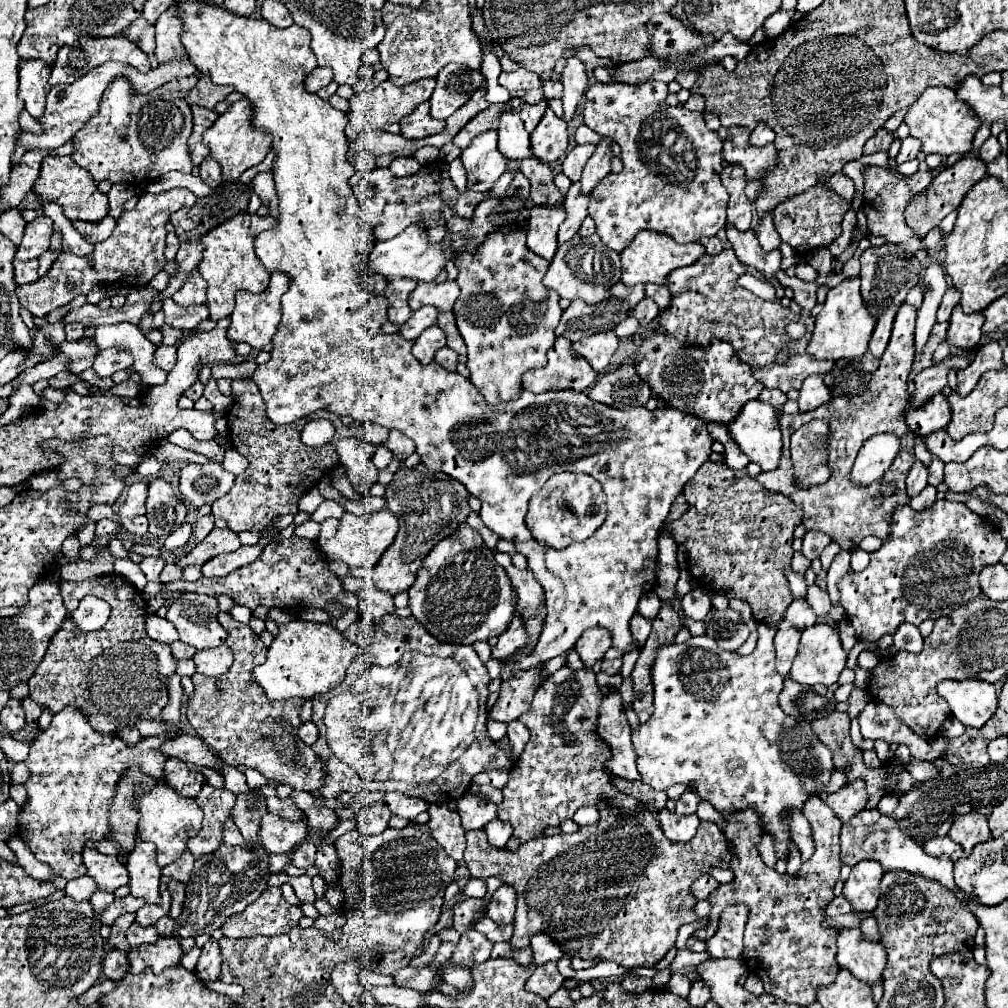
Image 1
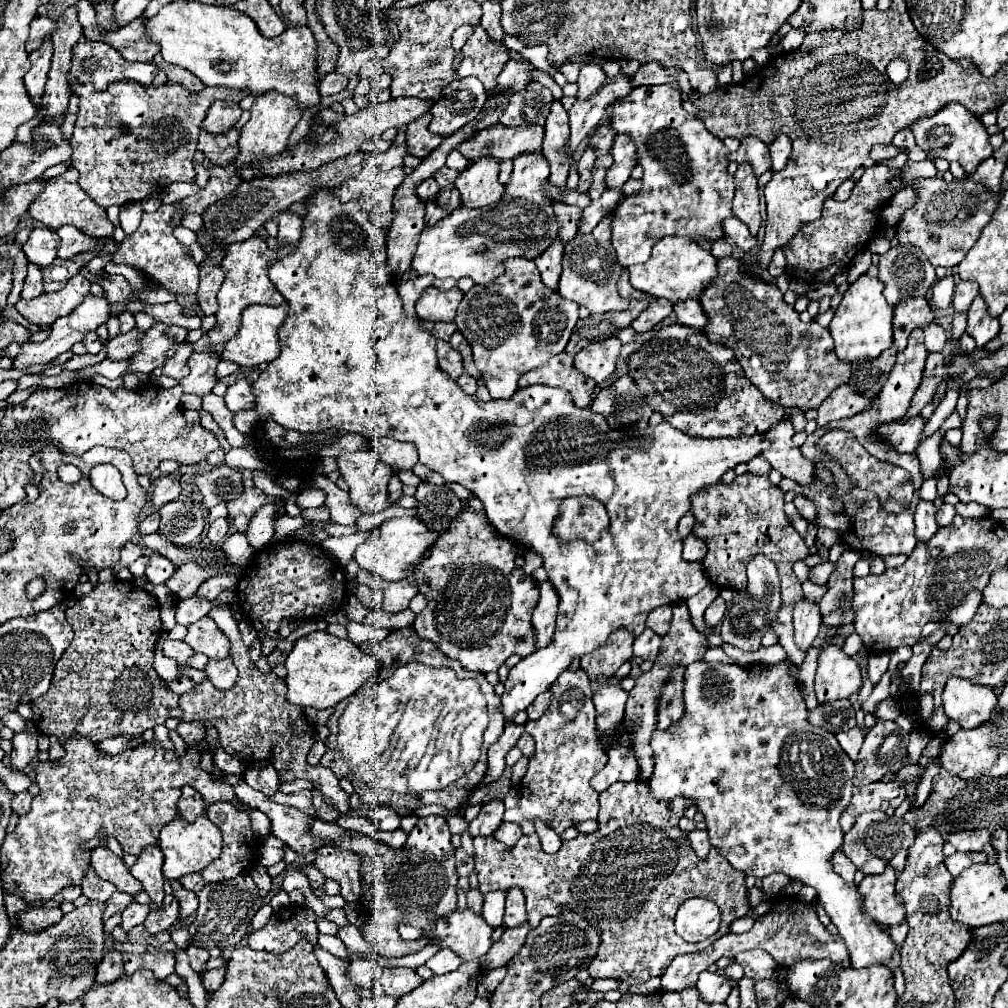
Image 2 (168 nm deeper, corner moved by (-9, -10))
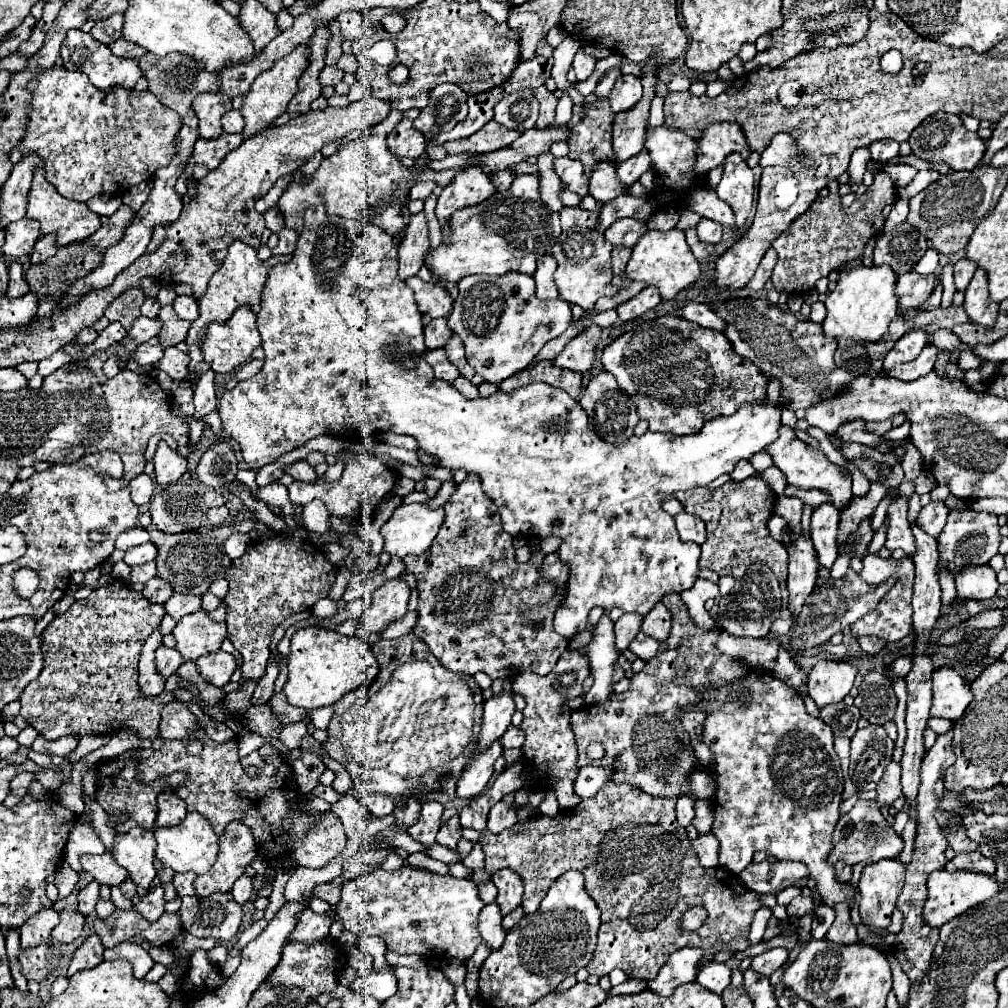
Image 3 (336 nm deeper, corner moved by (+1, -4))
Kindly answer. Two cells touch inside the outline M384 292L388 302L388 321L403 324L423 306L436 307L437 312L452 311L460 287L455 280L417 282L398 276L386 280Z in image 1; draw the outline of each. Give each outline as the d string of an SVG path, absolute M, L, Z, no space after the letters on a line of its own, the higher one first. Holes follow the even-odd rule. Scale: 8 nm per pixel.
M398 276L386 280L384 296L388 302L388 321L403 324L410 319L414 311L409 307L408 297L417 285L417 280L408 277Z
M455 280L418 282L408 297L409 307L414 312L423 306L436 307L437 312L449 312L453 310L453 304L459 293L460 287Z

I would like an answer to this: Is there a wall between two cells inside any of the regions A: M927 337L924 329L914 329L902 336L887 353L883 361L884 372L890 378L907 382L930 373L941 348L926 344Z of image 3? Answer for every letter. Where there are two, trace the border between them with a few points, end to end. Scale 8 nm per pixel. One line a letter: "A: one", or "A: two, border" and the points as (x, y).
A: two, border (926, 344), (912, 360), (897, 363), (887, 372)

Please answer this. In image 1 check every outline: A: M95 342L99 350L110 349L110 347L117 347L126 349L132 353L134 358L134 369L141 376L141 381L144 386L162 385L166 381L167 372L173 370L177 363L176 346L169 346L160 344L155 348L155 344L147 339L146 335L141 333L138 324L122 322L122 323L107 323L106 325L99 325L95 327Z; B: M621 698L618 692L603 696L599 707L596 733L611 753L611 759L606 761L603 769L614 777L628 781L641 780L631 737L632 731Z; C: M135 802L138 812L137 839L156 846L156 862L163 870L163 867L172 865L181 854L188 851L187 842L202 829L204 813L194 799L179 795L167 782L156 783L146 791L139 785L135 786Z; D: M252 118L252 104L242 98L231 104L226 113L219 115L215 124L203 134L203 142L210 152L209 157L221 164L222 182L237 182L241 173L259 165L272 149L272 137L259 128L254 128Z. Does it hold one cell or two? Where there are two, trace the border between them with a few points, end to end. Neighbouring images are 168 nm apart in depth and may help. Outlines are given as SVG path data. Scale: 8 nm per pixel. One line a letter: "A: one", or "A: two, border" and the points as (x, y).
A: two, border (156, 348), (153, 353), (153, 362), (166, 372)
B: one
C: one
D: one

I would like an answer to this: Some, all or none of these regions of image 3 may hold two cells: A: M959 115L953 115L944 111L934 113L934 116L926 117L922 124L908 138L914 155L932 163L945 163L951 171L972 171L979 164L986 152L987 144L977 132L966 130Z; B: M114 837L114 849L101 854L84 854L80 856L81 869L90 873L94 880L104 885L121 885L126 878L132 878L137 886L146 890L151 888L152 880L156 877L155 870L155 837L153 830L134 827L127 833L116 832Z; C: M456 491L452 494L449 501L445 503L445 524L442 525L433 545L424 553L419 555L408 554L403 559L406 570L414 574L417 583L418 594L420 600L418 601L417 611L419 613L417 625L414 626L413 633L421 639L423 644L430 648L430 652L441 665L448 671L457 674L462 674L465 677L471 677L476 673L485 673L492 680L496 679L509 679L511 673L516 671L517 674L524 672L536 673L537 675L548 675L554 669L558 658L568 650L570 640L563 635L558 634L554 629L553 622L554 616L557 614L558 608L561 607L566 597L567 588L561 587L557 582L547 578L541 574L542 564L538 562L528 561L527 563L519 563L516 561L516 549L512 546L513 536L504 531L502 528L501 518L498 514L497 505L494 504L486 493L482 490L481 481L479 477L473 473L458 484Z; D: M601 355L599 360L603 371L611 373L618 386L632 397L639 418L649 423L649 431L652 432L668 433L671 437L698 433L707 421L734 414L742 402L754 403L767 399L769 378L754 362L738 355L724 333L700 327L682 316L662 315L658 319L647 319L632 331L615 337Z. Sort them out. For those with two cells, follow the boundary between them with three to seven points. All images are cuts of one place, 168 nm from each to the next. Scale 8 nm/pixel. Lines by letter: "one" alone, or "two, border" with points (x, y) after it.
A: one
B: two, border (111, 852), (115, 862), (125, 870), (129, 877)
C: one
D: one

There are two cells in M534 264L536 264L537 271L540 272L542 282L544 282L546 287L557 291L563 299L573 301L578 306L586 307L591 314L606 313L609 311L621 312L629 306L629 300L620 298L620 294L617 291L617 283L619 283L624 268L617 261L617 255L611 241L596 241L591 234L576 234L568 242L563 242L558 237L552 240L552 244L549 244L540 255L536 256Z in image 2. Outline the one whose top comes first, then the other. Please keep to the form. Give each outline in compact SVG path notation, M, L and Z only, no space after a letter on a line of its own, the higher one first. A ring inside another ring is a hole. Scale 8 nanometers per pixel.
M577 235L565 242L563 270L557 292L563 298L578 306L586 307L591 314L621 312L629 306L629 300L620 298L617 283L624 268L617 261L617 255L611 241L596 241L593 235Z
M560 237L552 240L547 248L540 255L536 256L534 264L540 272L542 282L551 290L557 291L558 283L563 270L563 255L565 242Z

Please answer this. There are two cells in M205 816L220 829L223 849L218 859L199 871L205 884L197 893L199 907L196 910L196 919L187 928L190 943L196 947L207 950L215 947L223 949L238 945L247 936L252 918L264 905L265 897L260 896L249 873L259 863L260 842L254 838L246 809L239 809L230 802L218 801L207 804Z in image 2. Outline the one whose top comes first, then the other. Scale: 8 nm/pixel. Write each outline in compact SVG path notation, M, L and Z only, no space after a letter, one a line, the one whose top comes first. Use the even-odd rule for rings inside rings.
M218 801L207 804L205 816L220 829L223 837L223 849L220 857L211 861L203 871L199 871L205 883L218 883L232 879L239 873L250 872L259 863L260 842L256 841L251 829L251 820L246 809L239 809L233 803Z
M240 872L238 876L218 883L205 883L197 896L199 907L196 919L187 928L190 943L207 950L238 945L250 931L252 918L264 905L265 899L258 893L258 887L249 872Z

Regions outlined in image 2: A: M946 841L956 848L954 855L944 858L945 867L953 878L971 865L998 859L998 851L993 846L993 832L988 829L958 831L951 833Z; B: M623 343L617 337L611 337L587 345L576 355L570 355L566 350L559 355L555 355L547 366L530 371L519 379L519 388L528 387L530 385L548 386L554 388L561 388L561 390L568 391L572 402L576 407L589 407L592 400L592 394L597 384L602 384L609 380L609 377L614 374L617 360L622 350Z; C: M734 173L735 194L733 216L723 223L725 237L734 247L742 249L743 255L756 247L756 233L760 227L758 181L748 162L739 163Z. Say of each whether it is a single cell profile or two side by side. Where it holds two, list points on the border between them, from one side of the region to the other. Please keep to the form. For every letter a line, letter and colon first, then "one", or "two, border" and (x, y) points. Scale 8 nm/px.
A: two, border (956, 852), (981, 851), (989, 861)
B: two, border (573, 356), (573, 364), (596, 384)
C: two, border (733, 216), (736, 216), (747, 227), (749, 232), (755, 236)

